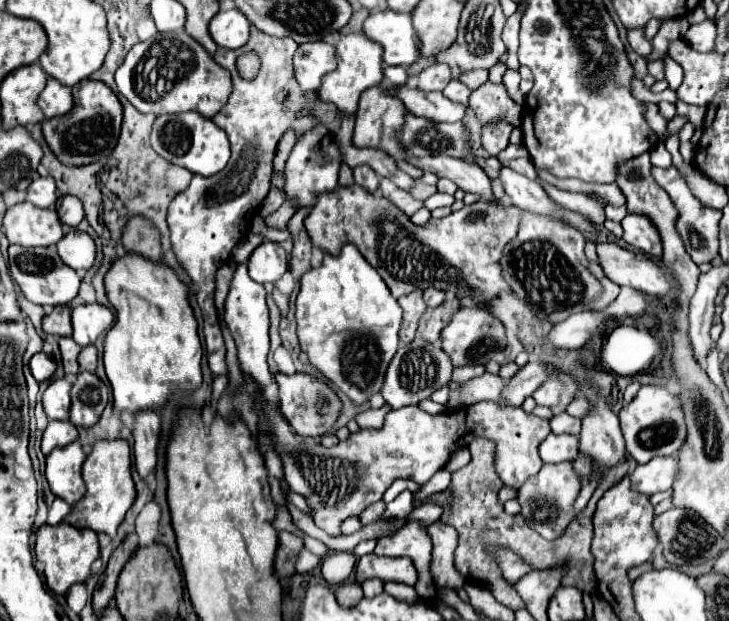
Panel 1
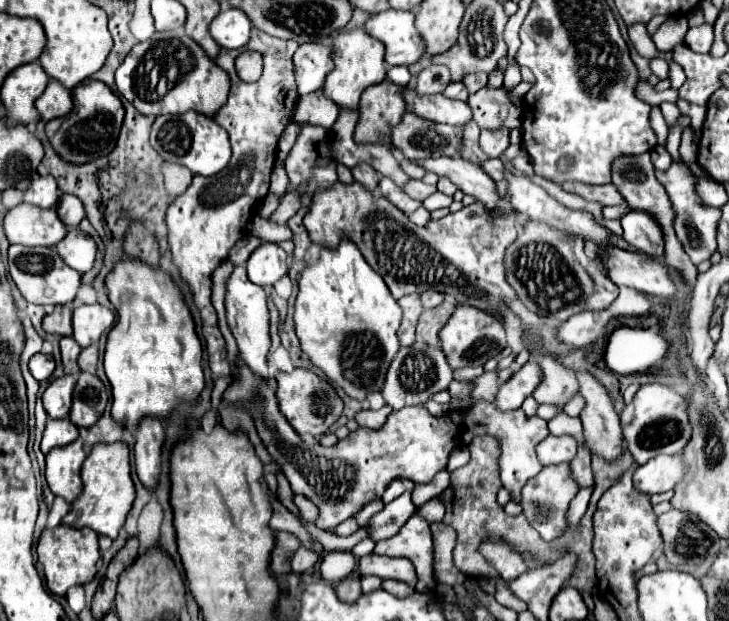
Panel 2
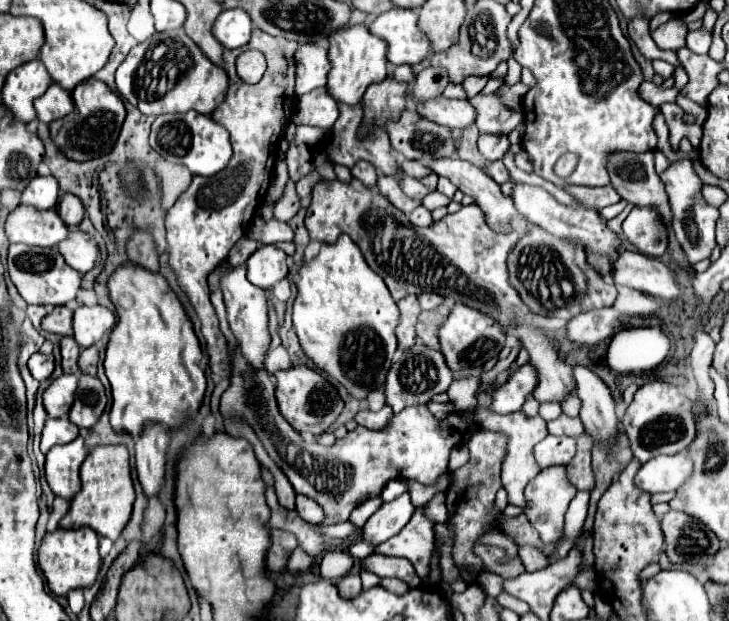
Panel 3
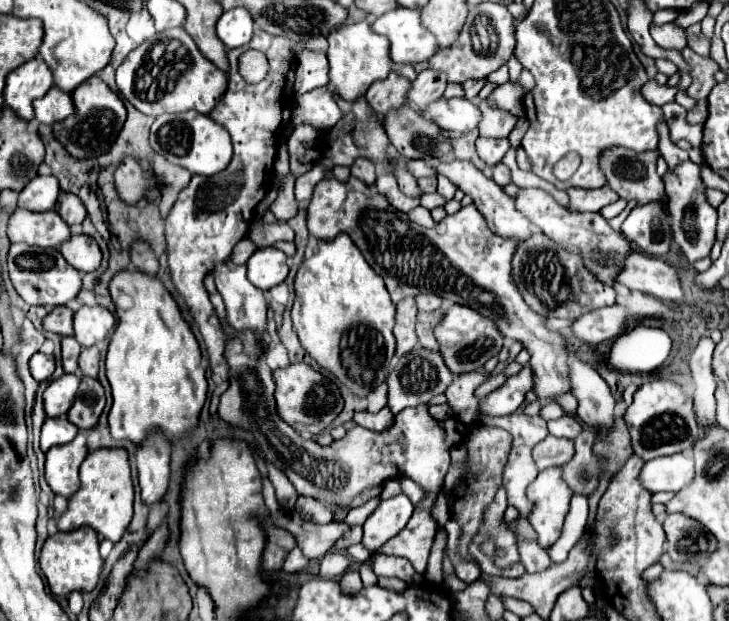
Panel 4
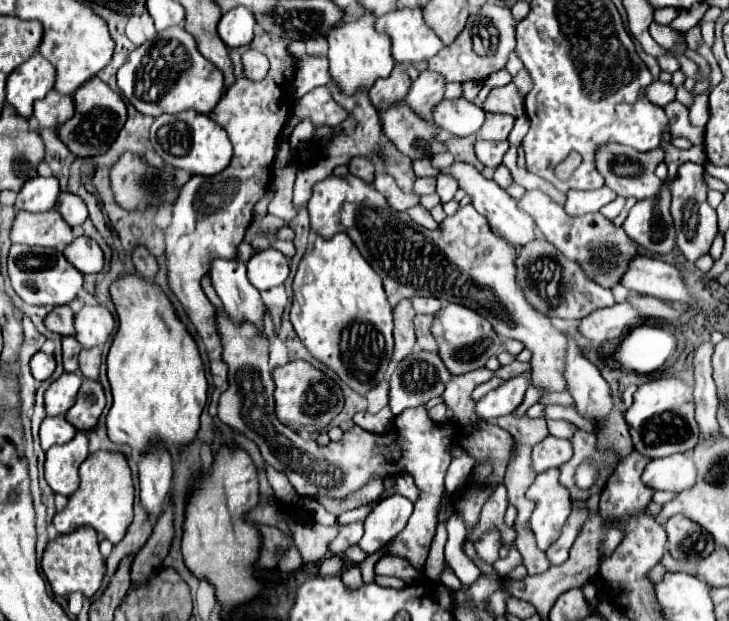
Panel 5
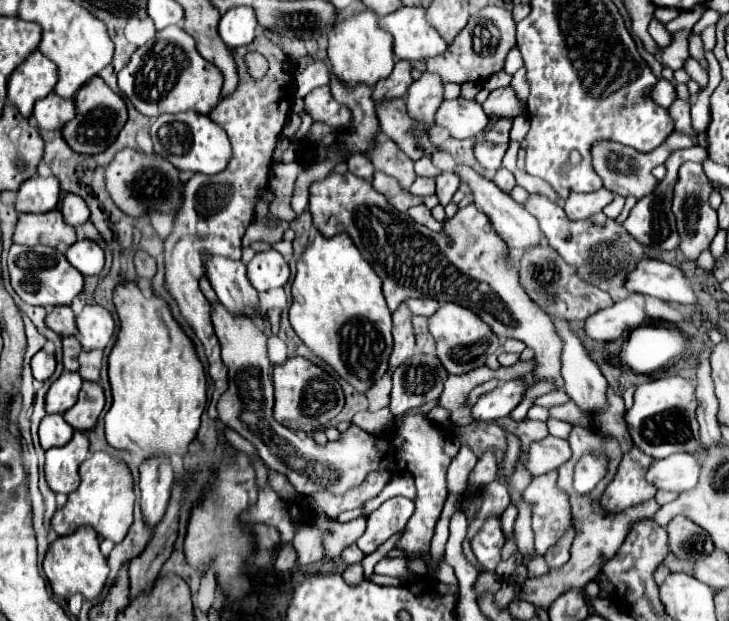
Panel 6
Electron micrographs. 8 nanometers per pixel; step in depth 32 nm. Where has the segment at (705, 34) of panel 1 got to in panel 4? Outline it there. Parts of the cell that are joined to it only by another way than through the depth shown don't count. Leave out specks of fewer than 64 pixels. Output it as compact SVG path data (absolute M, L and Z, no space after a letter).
M702 32L696 34L696 36L692 36L692 38L688 38L688 46L690 46L696 54L704 54L704 56L710 54L710 40L708 40Z

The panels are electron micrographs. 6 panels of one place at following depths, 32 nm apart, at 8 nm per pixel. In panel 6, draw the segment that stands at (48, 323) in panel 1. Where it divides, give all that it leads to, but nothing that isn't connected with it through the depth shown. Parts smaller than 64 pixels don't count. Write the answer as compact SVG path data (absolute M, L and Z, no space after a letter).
M58 306L46 316L46 326L60 336L76 336L76 316L70 306Z

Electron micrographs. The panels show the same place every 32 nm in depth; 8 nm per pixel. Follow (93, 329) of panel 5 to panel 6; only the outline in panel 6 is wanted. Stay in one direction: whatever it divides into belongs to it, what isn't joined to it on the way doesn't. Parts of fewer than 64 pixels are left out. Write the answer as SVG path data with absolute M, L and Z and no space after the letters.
M86 304L76 318L78 340L84 350L104 348L114 334L114 318L100 304Z

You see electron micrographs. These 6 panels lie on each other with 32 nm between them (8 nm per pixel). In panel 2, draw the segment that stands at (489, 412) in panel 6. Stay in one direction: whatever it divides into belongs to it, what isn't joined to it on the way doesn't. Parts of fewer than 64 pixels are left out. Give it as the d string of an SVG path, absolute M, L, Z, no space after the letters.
M534 360L526 362L506 384L502 384L498 398L496 398L496 406L500 410L520 408L526 396L530 396L538 388L540 382L542 382L540 366Z

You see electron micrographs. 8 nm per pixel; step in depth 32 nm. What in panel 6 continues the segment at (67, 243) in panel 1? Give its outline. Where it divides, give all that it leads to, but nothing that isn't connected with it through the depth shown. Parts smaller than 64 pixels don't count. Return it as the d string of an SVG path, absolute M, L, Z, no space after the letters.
M88 238L76 240L66 250L66 258L84 276L100 274L102 268L104 268L104 252L102 252L102 248L94 240L88 240Z

